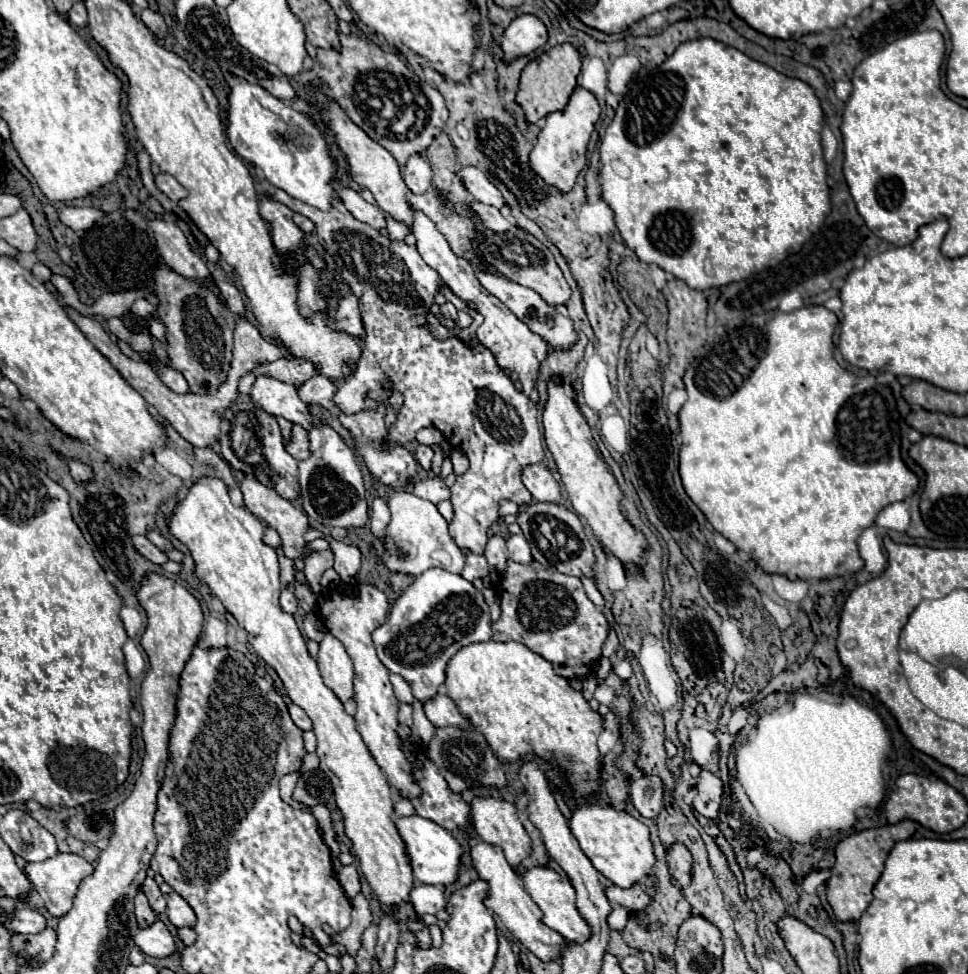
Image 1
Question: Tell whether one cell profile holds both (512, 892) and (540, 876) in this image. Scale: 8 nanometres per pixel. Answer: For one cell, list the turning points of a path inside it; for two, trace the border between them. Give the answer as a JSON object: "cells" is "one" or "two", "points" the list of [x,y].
{"cells":"two","points":[[519,874],[522,886],[542,911],[542,922],[548,928],[562,935],[567,941]]}

